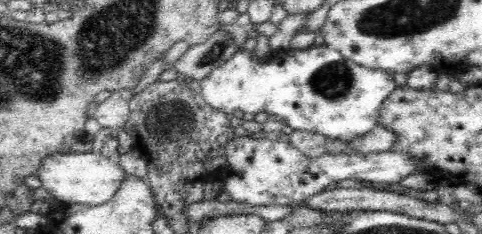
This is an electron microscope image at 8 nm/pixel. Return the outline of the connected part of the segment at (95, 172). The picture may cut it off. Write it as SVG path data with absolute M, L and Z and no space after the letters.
M54 151L42 159L41 166L37 169L35 172L41 178L43 188L47 188L51 196L63 200L63 205L99 206L113 198L114 192L126 178L125 170L119 165L117 157L106 157L93 151Z

